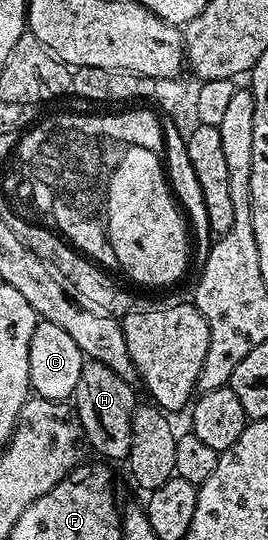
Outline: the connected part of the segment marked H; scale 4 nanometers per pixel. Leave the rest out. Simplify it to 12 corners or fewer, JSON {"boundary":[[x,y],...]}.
{"boundary":[[87,360],[72,408],[87,446],[125,462],[136,408],[131,382]]}

